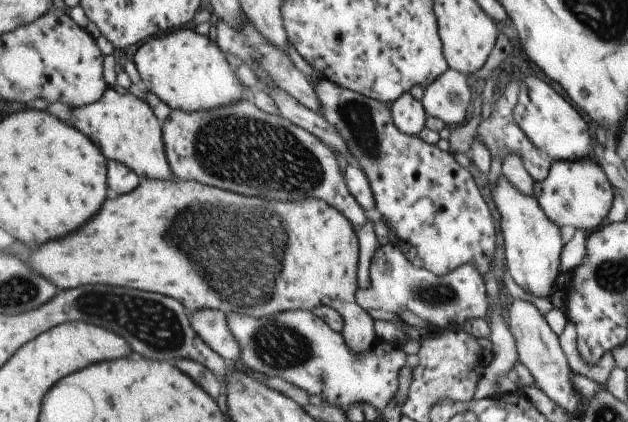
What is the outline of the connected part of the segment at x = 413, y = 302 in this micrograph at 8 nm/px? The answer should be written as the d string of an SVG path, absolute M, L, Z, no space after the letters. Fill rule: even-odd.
M394 242L381 245L375 251L368 280L370 285L362 285L357 294L359 304L367 310L387 310L396 315L409 310L439 330L461 328L471 318L485 318L489 314L489 295L477 267L463 265L453 273L439 276L416 267Z

